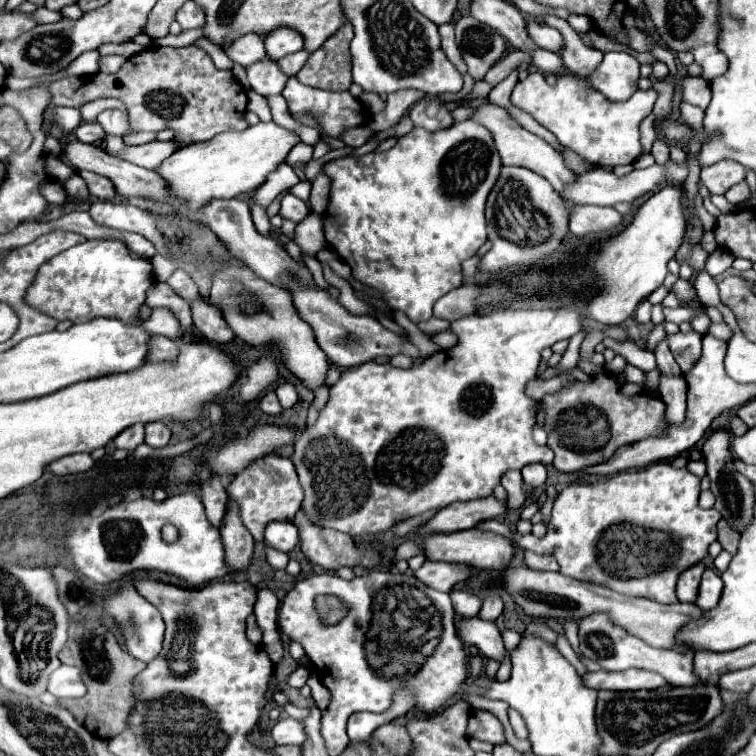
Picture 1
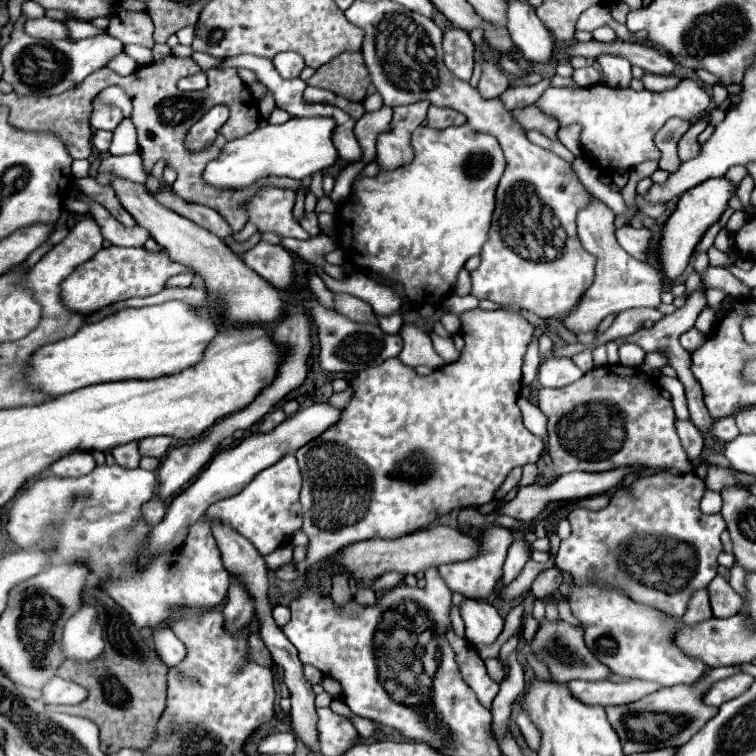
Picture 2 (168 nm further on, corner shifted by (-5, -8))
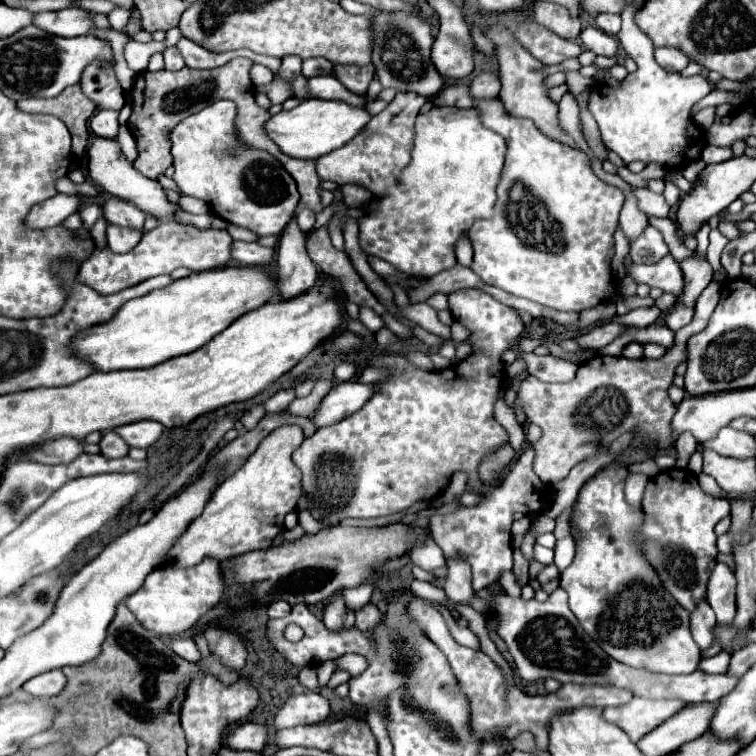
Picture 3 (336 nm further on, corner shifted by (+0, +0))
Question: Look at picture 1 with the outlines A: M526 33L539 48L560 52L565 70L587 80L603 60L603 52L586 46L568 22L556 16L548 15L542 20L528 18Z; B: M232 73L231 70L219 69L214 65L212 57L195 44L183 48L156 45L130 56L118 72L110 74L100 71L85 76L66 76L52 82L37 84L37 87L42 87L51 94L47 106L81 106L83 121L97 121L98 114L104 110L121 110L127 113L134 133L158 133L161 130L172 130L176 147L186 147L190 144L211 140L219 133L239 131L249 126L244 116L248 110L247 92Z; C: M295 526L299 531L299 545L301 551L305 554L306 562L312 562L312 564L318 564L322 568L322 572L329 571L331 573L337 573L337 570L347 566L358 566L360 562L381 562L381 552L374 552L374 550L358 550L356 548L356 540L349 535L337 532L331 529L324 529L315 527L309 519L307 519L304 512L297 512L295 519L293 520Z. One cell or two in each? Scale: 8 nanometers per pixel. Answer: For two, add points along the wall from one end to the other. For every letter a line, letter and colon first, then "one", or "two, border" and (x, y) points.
A: two, border (541, 20), (554, 27), (561, 34), (563, 47), (560, 51)
B: two, border (81, 106), (97, 97), (110, 96), (116, 97), (125, 106), (127, 112)
C: one

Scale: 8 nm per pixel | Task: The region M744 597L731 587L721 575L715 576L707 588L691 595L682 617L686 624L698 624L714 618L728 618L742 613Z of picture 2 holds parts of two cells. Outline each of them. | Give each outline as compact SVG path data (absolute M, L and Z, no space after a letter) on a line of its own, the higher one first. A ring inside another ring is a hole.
M721 575L715 576L707 586L710 607L714 618L728 618L742 613L744 597L731 587Z
M705 588L696 591L689 599L686 612L682 617L683 622L698 624L701 621L710 620L712 617L708 591Z

